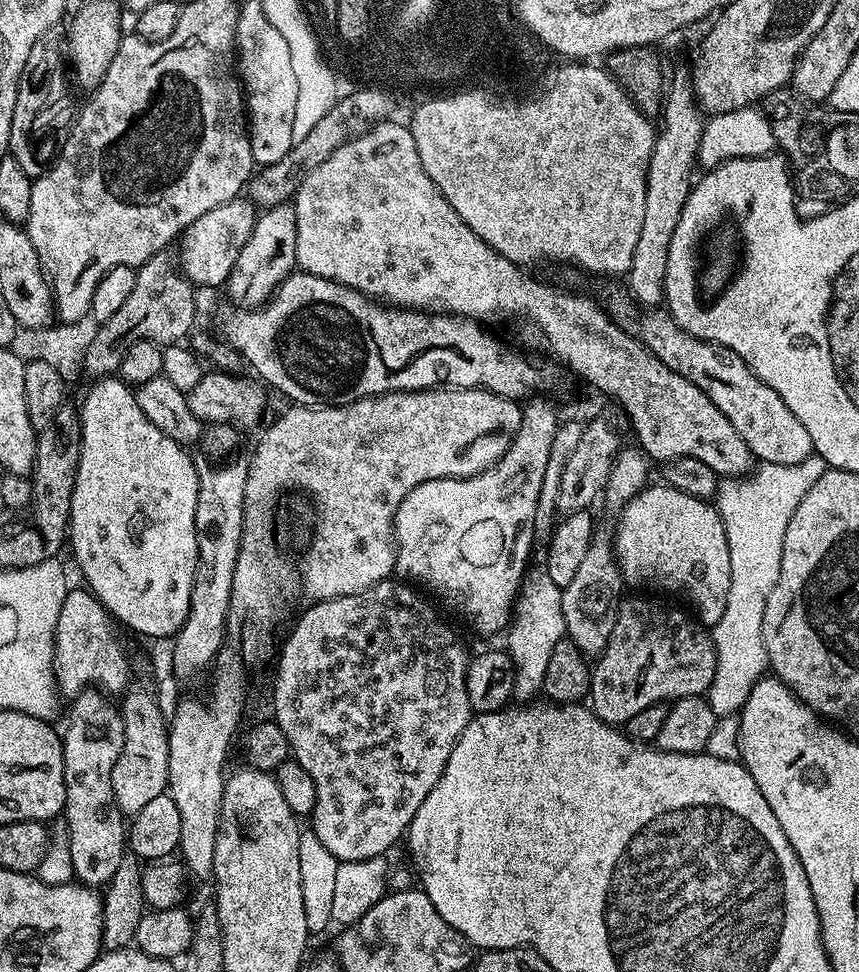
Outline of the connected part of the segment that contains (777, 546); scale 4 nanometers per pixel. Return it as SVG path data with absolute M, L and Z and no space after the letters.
M813 454L800 463L761 463L751 476L726 478L717 485L714 504L723 520L730 546L730 594L726 598L726 611L710 628L716 651L716 669L714 682L710 682L706 699L718 718L737 715L743 708L746 698L750 698L750 690L754 690L754 686L765 675L768 655L766 642L762 642L762 614L766 614L766 598L770 598L770 590L774 590L774 582L778 582L786 528L794 510L806 496L806 491L814 486L827 469L825 460Z

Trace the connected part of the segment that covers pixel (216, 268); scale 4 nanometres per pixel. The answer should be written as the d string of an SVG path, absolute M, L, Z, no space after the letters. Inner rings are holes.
M237 198L222 206L214 206L214 210L206 210L202 218L184 229L178 240L178 267L184 277L201 289L227 285L228 275L234 270L234 262L238 262L238 254L242 254L242 246L246 246L254 230L257 215L256 205L247 198Z

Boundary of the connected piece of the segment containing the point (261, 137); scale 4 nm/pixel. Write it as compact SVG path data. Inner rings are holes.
M241 14L236 23L236 52L238 79L246 101L246 119L252 159L257 165L273 164L292 148L294 114L298 106L298 82L290 67L290 49L282 34L270 26L270 18L263 14Z

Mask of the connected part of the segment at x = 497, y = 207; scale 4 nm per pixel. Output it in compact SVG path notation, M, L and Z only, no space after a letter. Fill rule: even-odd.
M560 62L540 80L536 92L523 95L519 103L511 103L510 95L503 100L489 100L488 95L440 97L439 103L428 104L428 108L420 108L416 112L416 136L414 146L418 146L418 158L422 158L422 166L426 174L438 186L438 190L454 206L458 218L489 244L498 254L510 258L510 262L521 266L536 264L539 260L565 260L584 272L597 272L604 276L623 277L630 270L630 261L634 259L634 246L638 242L638 233L642 230L642 217L646 211L646 174L652 147L656 141L654 124L649 117L637 108L624 85L608 71L607 67L595 68L592 62ZM480 107L482 116L473 108Z

